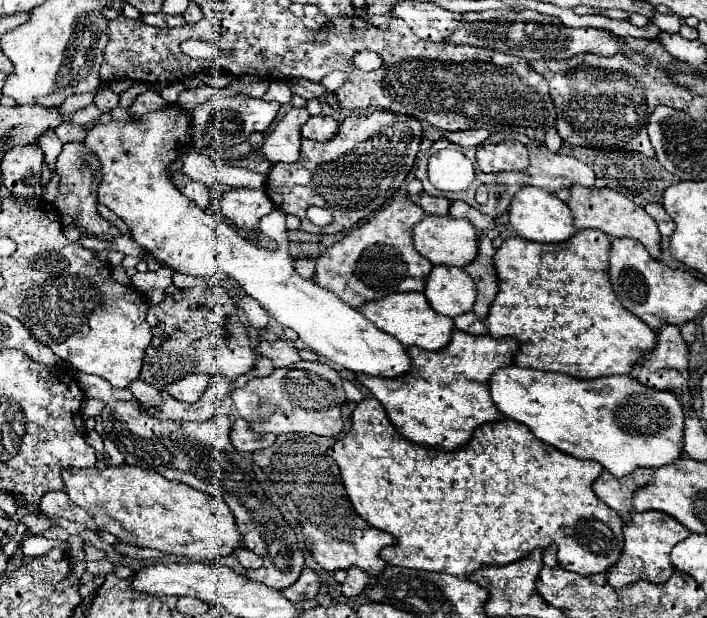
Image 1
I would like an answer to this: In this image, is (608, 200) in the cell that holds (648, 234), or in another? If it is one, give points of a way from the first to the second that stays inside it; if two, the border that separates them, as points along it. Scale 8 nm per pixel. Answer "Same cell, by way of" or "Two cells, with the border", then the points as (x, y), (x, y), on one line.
Same cell, by way of (626, 216)

